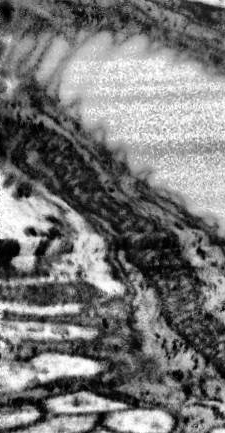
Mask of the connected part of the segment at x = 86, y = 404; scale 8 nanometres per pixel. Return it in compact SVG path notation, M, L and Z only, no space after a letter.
M77 390L77 392L63 392L63 394L43 398L43 400L39 400L39 408L43 408L43 412L47 412L47 416L55 416L55 414L103 414L103 412L133 408L133 404L129 404L121 398L97 394L93 390Z

